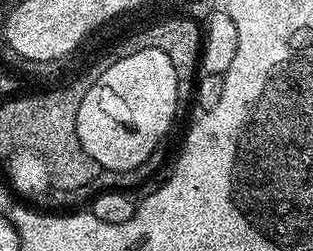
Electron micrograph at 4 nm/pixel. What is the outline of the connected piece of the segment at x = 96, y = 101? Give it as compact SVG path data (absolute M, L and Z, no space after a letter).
M140 52L129 54L128 60L114 62L111 70L106 70L103 78L98 78L94 86L90 86L88 100L83 100L80 108L80 137L88 144L88 153L96 156L96 160L104 160L110 168L128 168L142 166L152 155L158 152L164 135L172 128L172 119L176 116L176 104L180 100L176 92L176 79L172 76L172 64L160 56L160 52Z

